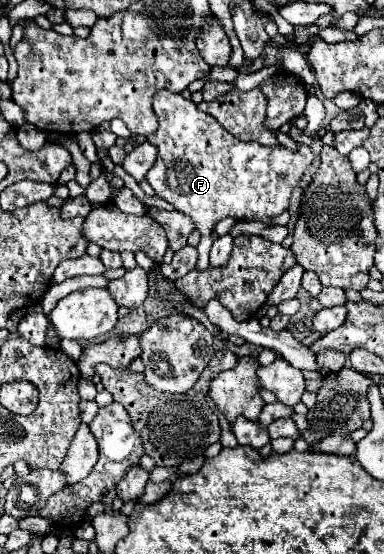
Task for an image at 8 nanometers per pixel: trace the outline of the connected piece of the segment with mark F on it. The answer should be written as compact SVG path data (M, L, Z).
M160 90L154 96L154 112L158 116L158 130L146 136L158 148L158 160L154 168L148 172L146 180L154 188L156 196L170 202L178 212L190 216L201 234L197 246L199 253L196 269L203 271L209 266L209 253L213 244L211 237L216 222L224 218L234 220L258 220L266 226L272 226L272 218L282 214L288 204L292 190L300 184L302 174L310 168L314 160L314 152L310 146L296 142L298 148L290 150L286 146L262 146L258 142L240 142L228 130L224 130L212 116L198 110L198 106L184 98L182 94Z

